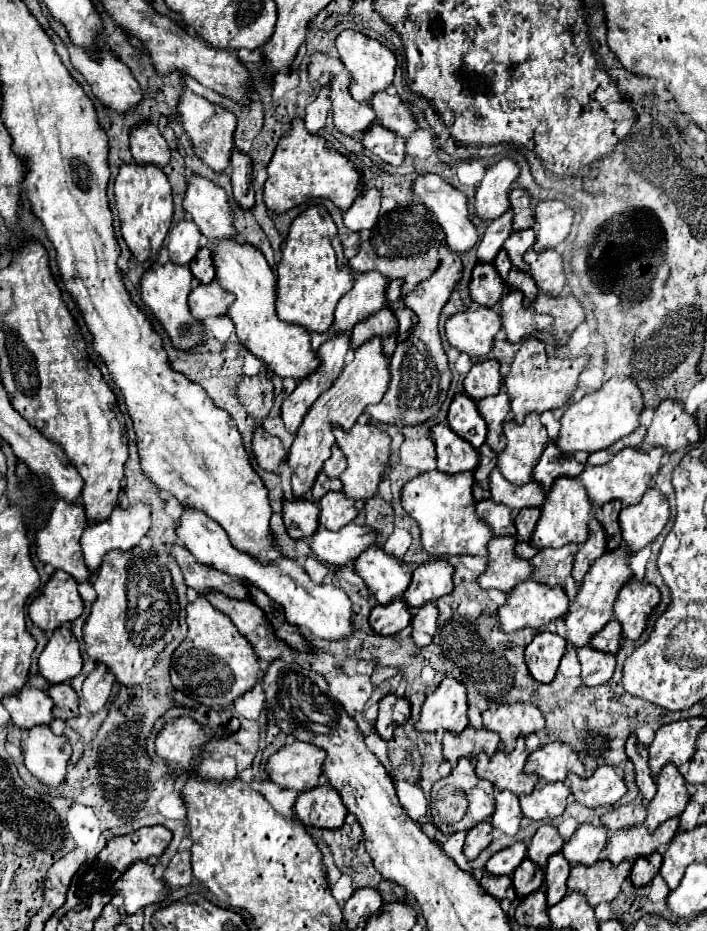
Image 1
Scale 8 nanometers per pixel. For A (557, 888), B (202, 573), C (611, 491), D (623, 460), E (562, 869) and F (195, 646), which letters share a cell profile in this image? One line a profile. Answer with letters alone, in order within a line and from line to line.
A E
B
C D
F

